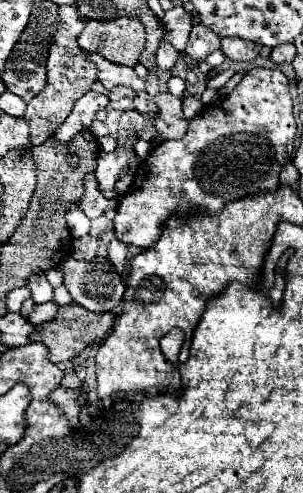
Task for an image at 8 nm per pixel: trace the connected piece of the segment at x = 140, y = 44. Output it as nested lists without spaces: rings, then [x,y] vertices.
[[[134,16],[116,20],[88,20],[78,44],[86,52],[98,52],[106,60],[122,66],[134,66],[144,50],[144,26]]]

